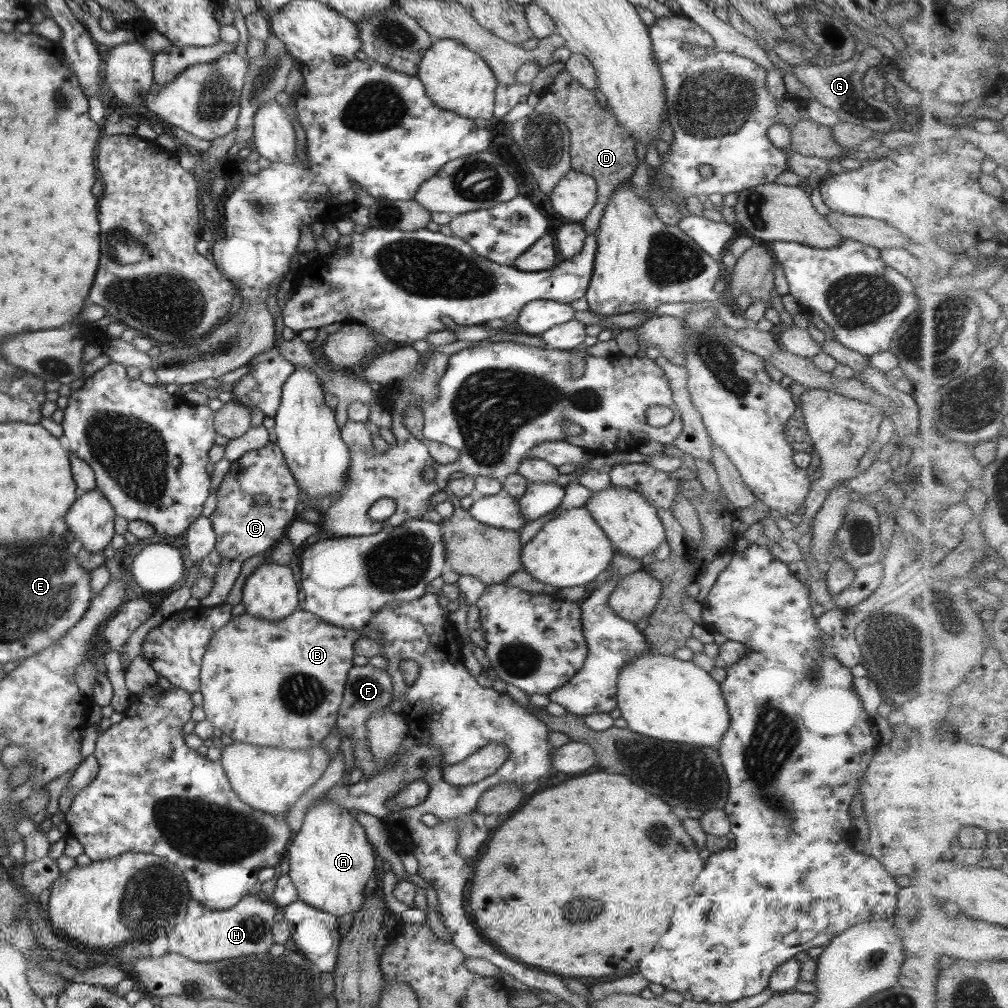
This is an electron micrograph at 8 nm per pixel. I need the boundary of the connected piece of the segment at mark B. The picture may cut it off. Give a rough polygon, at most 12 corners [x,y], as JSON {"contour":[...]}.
{"contour":[[232,617],[202,656],[205,718],[306,748],[338,718],[360,630]]}

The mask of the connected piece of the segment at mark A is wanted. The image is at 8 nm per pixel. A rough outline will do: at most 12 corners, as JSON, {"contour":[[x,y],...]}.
{"contour":[[311,806],[286,852],[298,898],[360,910],[375,869],[365,830]]}

